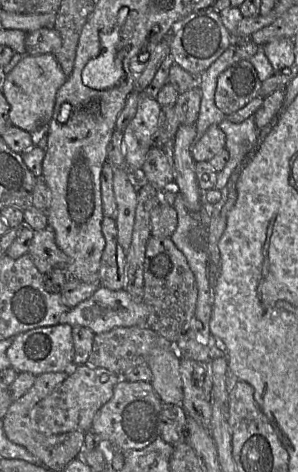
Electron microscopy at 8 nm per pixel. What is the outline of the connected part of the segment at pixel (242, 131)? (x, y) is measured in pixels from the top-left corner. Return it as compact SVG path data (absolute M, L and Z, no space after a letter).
M254 116L242 122L232 122L226 119L221 121L218 126L225 133L225 149L229 153L226 166L218 172L215 186L216 189L223 190L227 187L234 170L258 143L258 129Z

